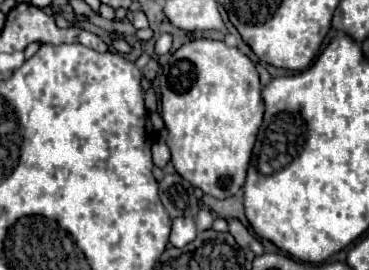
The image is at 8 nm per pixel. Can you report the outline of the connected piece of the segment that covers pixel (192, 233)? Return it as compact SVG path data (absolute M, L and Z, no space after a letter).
M175 218L173 220L173 228L171 228L171 236L169 236L169 242L173 246L183 248L191 240L195 240L195 236L197 236L197 228L195 228L193 218Z

